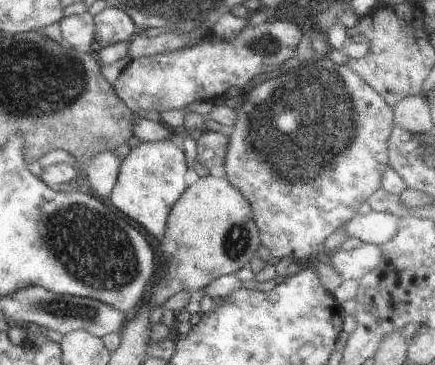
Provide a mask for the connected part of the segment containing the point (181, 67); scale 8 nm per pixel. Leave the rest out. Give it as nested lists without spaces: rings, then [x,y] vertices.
[[[270,19],[263,24],[253,26],[250,22],[232,39],[224,41],[211,31],[202,37],[195,45],[188,45],[178,50],[156,53],[155,55],[144,55],[135,59],[114,79],[111,84],[113,91],[120,100],[135,114],[146,114],[155,112],[159,114],[164,110],[174,108],[184,109],[191,102],[211,101],[213,98],[225,95],[229,88],[239,88],[242,90],[255,76],[262,72],[274,71],[288,58],[294,57],[294,53],[304,30],[295,23]]]

